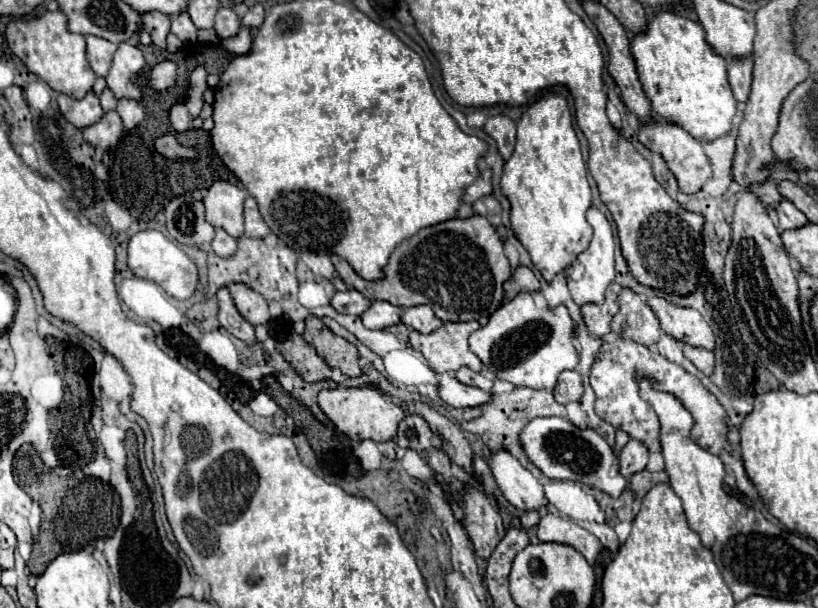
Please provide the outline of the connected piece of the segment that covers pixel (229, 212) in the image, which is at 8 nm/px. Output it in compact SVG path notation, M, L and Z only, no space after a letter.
M214 181L206 191L202 203L206 207L206 219L214 227L222 227L228 235L240 237L242 235L242 205L246 199L246 191L228 183L228 181Z

